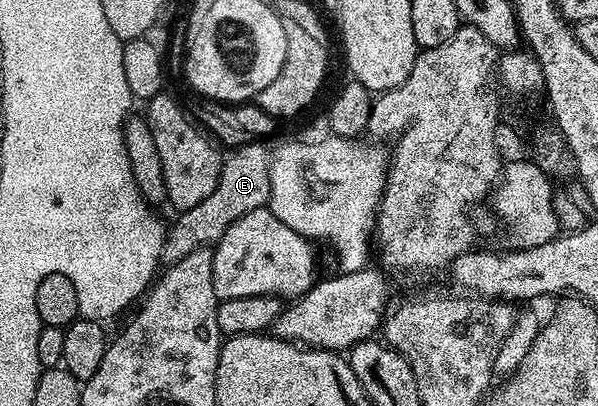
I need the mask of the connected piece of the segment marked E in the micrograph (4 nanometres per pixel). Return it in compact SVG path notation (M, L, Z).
M251 144L248 146L240 146L229 151L230 155L225 155L222 163L222 171L220 172L220 180L216 184L216 188L212 188L212 196L200 200L200 204L196 204L196 208L188 208L181 211L177 215L178 219L174 223L169 223L166 230L166 239L162 245L162 262L169 264L176 260L184 260L184 256L188 256L188 252L196 252L196 248L201 246L213 247L224 236L224 232L228 232L228 228L236 220L240 220L240 216L248 216L248 212L253 210L261 210L270 201L270 159L271 151L265 150L265 145Z

